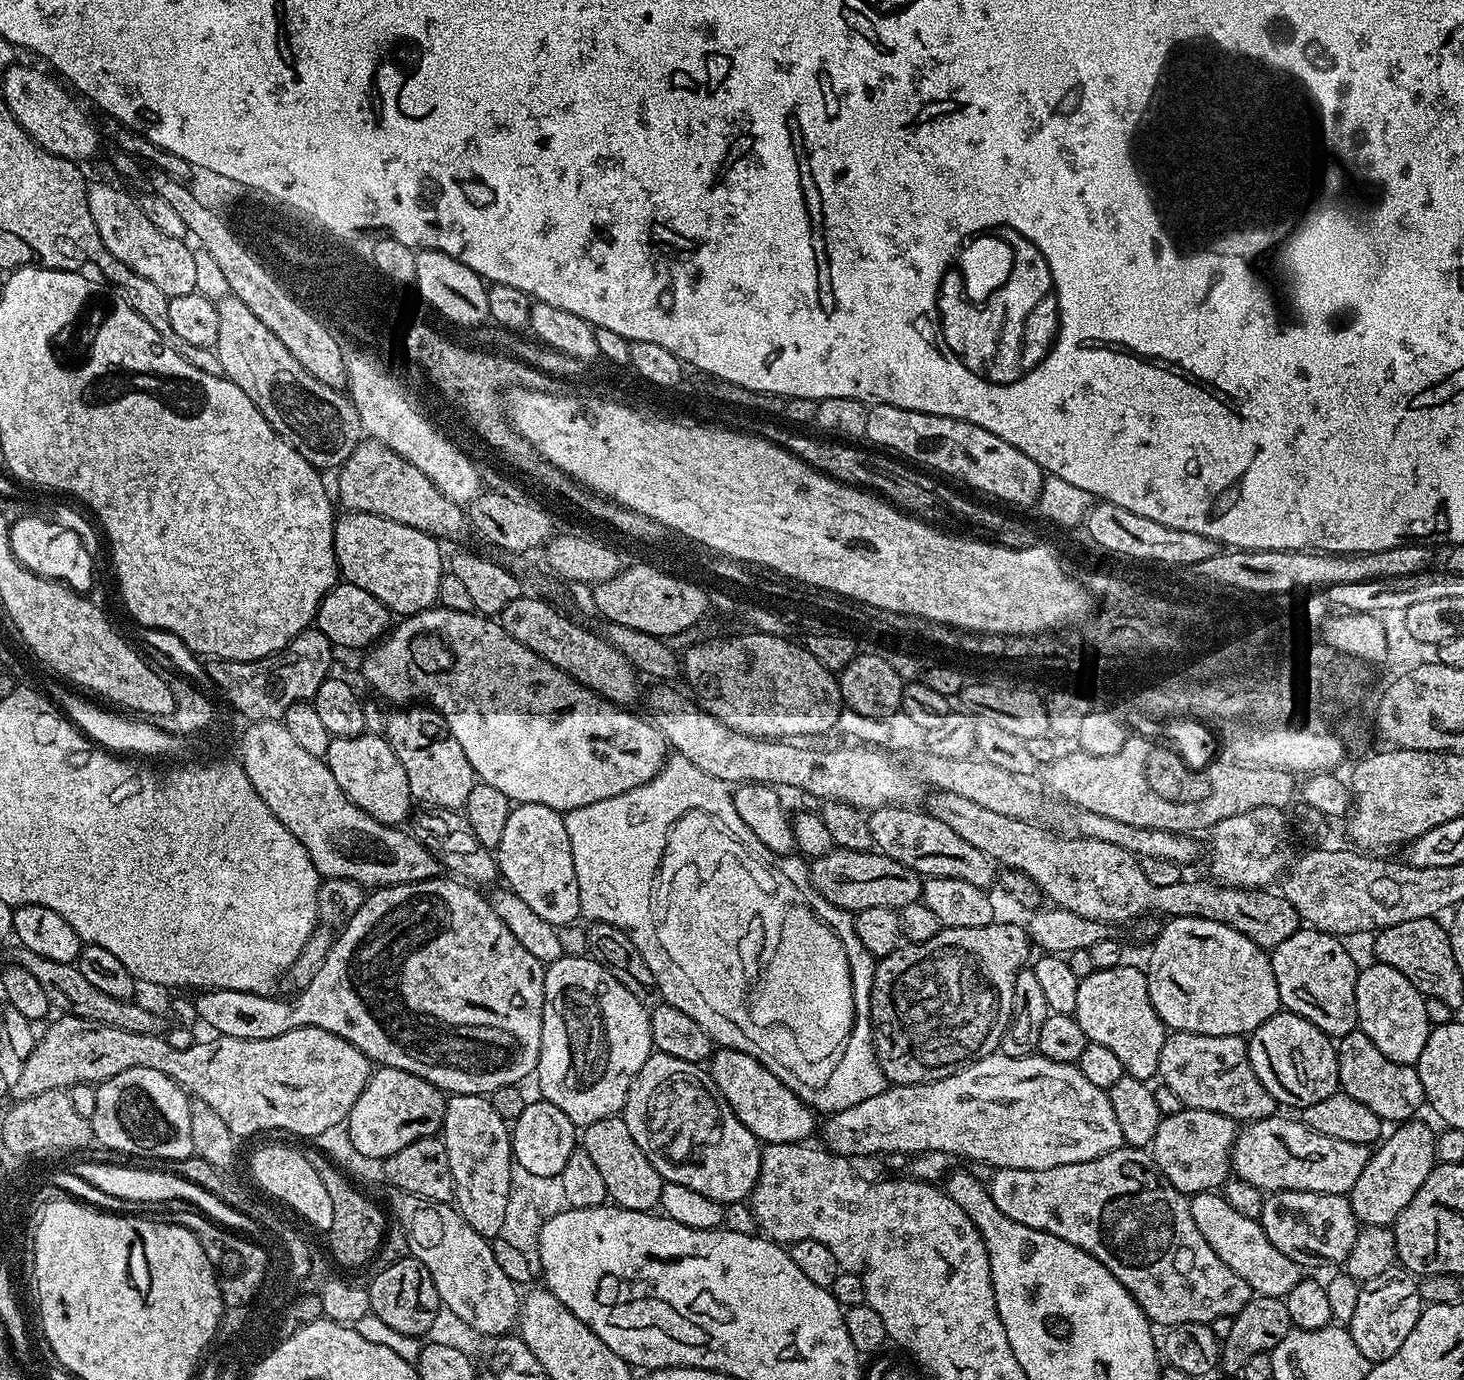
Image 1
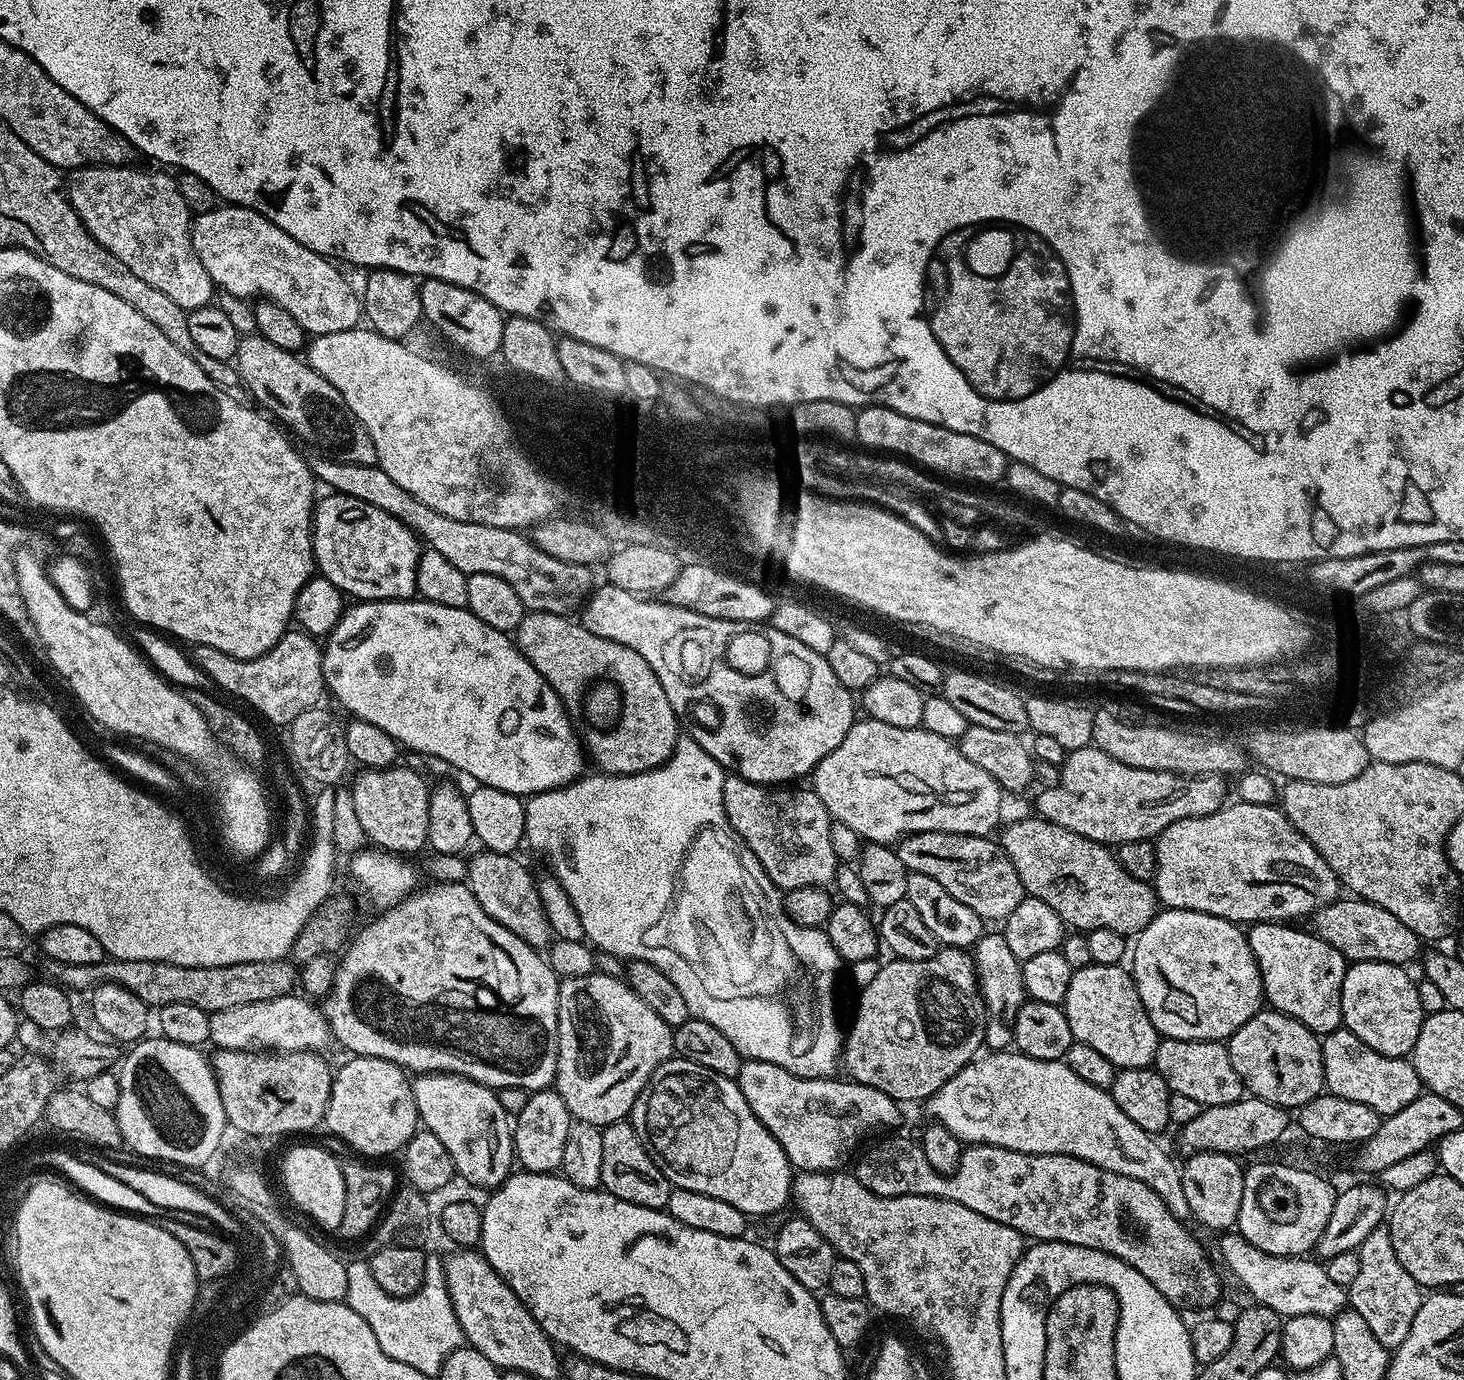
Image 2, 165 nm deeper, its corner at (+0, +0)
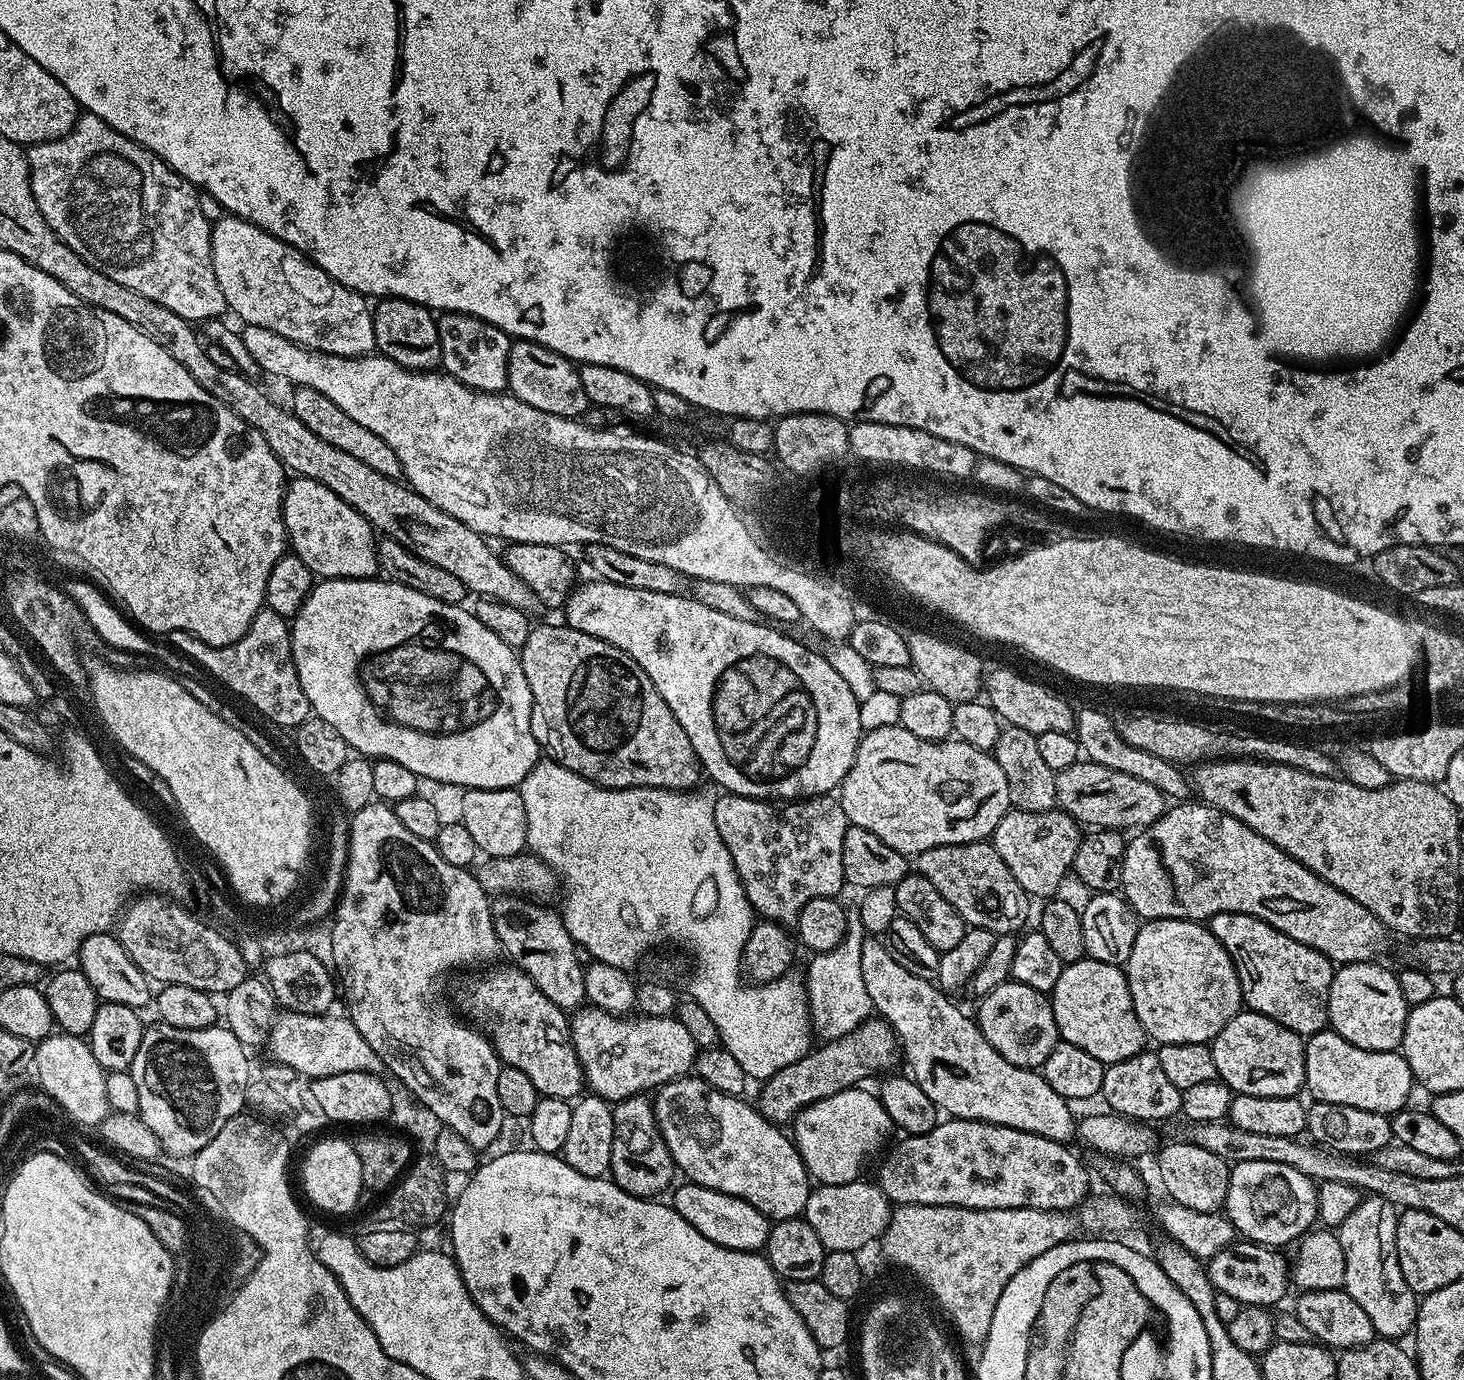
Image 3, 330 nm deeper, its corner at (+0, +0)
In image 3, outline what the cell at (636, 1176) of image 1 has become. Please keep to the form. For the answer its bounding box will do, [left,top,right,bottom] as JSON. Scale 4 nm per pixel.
[610,1094,678,1198]

